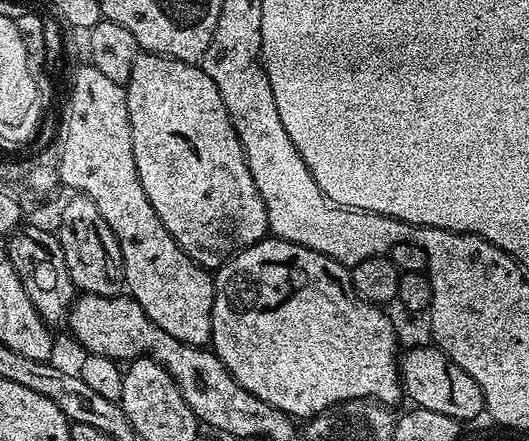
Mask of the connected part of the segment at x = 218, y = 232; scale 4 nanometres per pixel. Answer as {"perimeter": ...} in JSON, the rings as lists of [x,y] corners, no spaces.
{"perimeter":[[[142,52],[134,58],[130,79],[124,84],[124,87],[127,111],[129,112],[129,126],[131,127],[131,143],[133,144],[135,167],[137,168],[139,181],[143,183],[143,187],[147,191],[149,202],[155,207],[155,215],[159,215],[159,219],[167,227],[167,231],[171,231],[175,243],[179,243],[179,247],[183,252],[197,265],[201,265],[210,271],[216,271],[236,253],[251,247],[256,241],[262,241],[269,233],[269,224],[267,223],[265,208],[263,207],[263,199],[259,195],[259,187],[255,187],[255,179],[251,179],[249,164],[245,158],[239,135],[227,115],[227,107],[223,103],[223,95],[219,95],[219,87],[215,87],[211,75],[207,75],[200,64],[192,61],[180,61],[174,57],[163,57],[160,53]]]}

